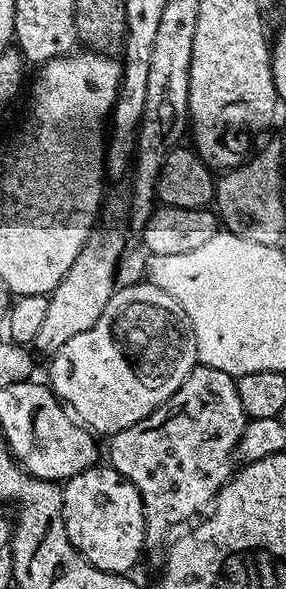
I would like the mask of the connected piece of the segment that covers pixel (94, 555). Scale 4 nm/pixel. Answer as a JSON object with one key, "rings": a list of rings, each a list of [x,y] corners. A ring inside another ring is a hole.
{"rings":[[[110,466],[87,468],[72,480],[62,485],[63,521],[69,534],[69,542],[97,570],[106,572],[130,573],[131,567],[139,560],[139,551],[145,547],[146,522],[143,517],[142,498],[131,481],[126,480],[117,469]]]}

